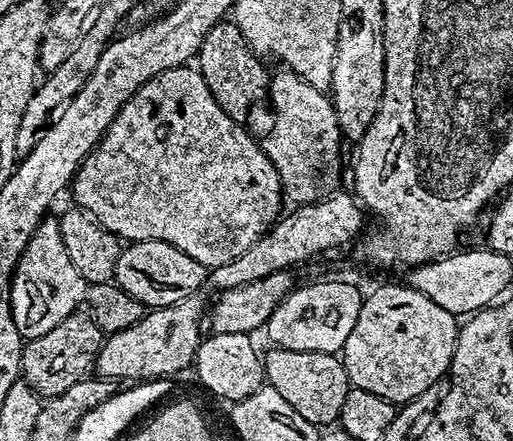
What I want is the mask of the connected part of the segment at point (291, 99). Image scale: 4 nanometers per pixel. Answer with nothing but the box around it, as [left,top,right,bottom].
[260,70,344,205]

